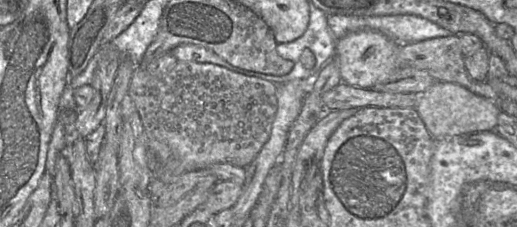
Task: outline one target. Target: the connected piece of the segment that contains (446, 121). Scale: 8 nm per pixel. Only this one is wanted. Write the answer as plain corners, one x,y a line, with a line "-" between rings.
436,81
419,94
416,111
435,140
448,139
462,134
493,131
501,109
490,99
476,95
455,83

